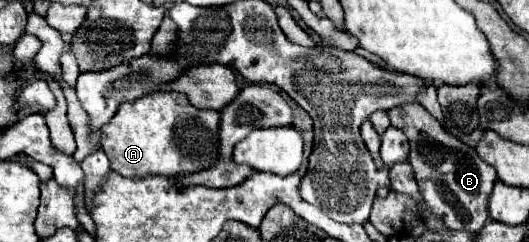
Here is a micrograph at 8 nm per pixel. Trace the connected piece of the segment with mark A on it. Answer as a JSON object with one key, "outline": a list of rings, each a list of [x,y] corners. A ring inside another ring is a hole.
{"outline":[[[154,91],[154,95],[146,95],[142,99],[136,99],[134,103],[122,103],[116,111],[116,115],[112,117],[112,121],[108,125],[102,127],[102,149],[104,153],[108,155],[110,159],[110,167],[114,171],[118,171],[120,175],[124,177],[144,177],[146,173],[148,175],[166,175],[166,177],[174,177],[174,175],[190,175],[190,173],[198,173],[198,171],[204,171],[204,169],[210,169],[220,157],[218,157],[218,125],[220,125],[220,115],[218,111],[212,111],[212,109],[196,109],[194,105],[190,105],[190,101],[186,99],[186,95],[182,93],[174,93],[174,91]]]}

